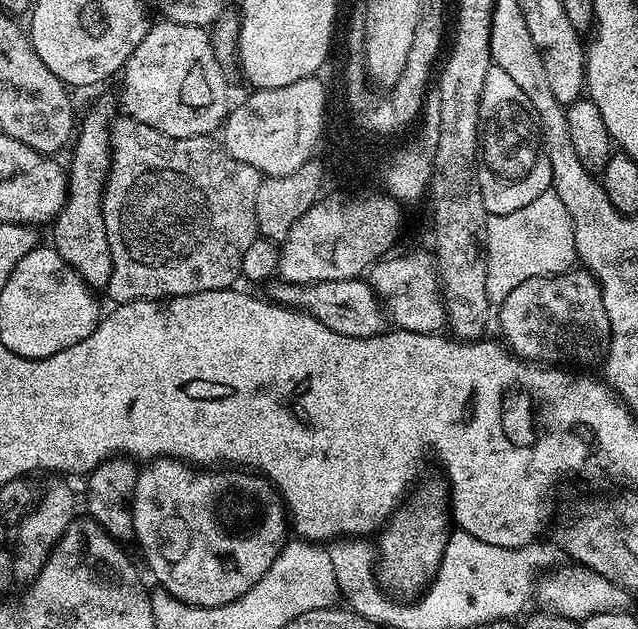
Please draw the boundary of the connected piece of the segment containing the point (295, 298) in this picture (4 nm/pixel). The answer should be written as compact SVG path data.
M278 278L270 286L268 296L273 303L307 312L312 318L324 322L324 326L328 326L328 330L336 330L336 334L341 336L368 338L377 336L387 327L388 321L381 304L378 303L378 295L371 290L365 279L329 280L328 282L300 285L290 284L287 280Z

